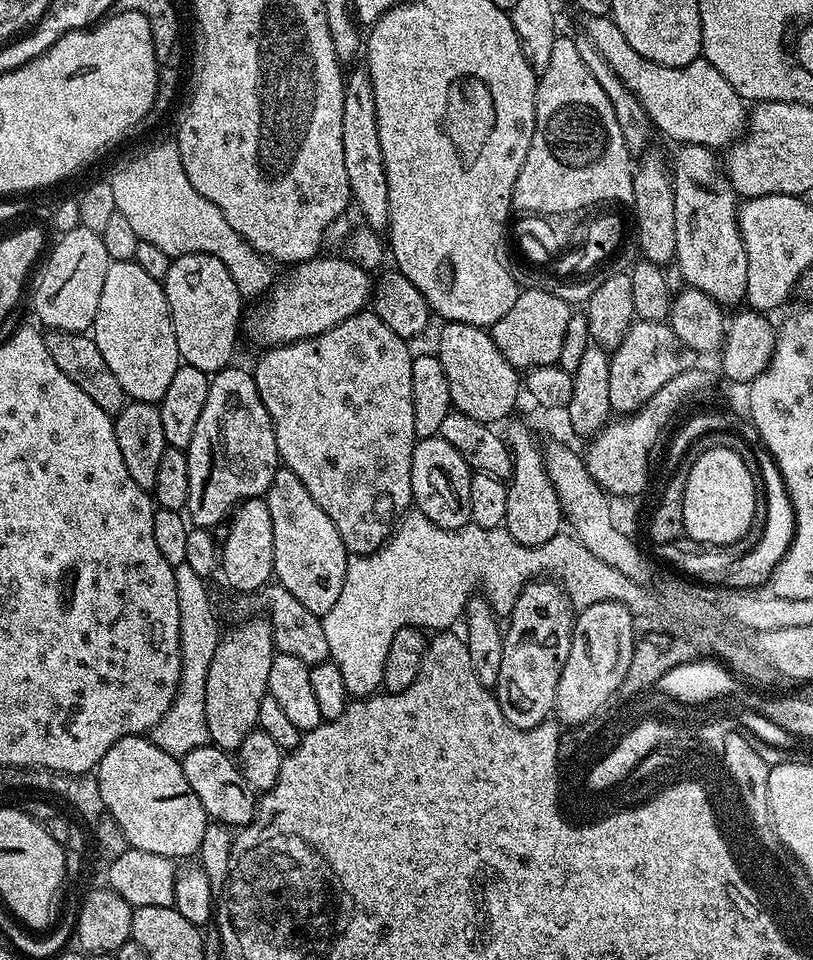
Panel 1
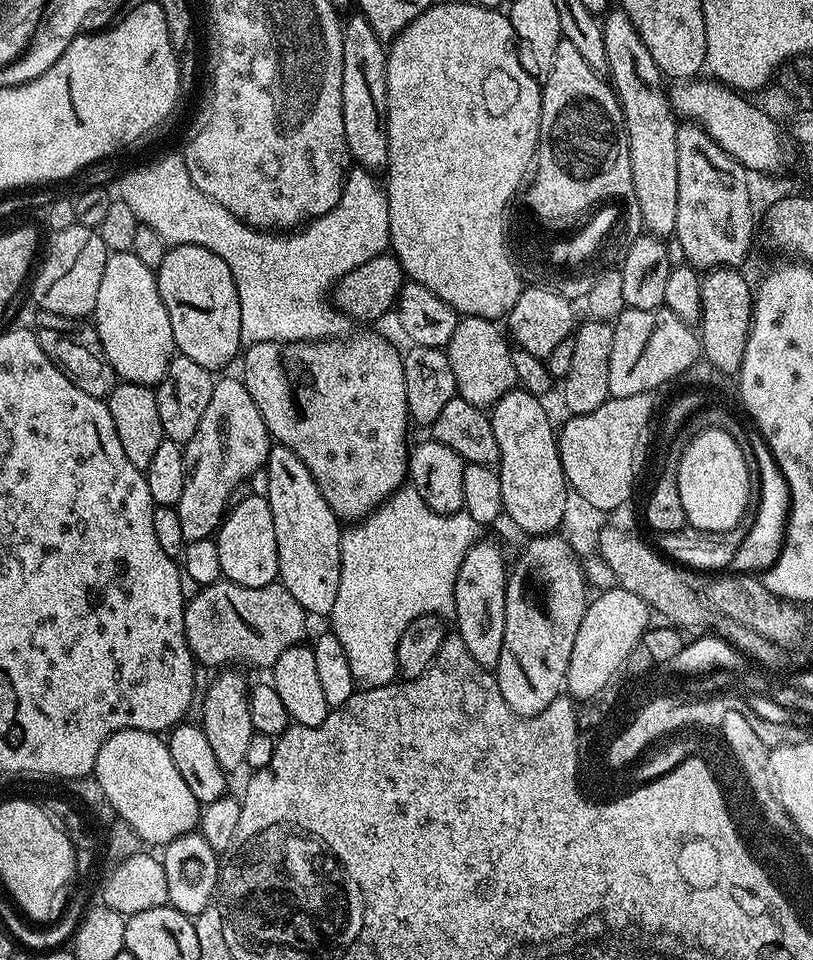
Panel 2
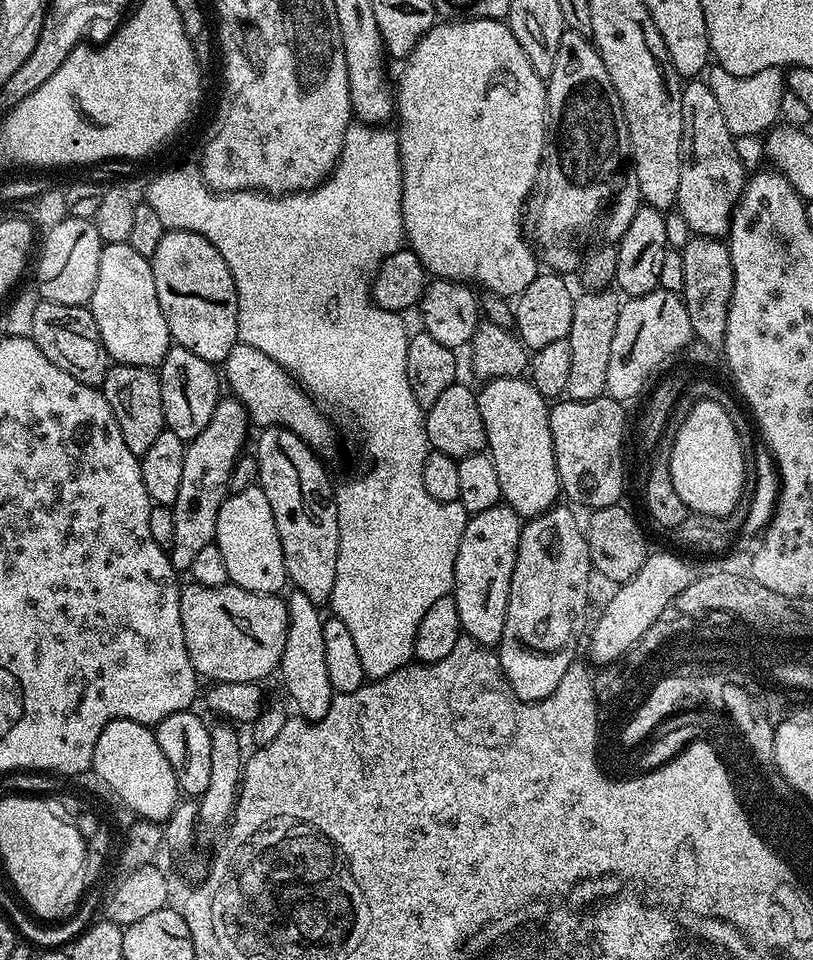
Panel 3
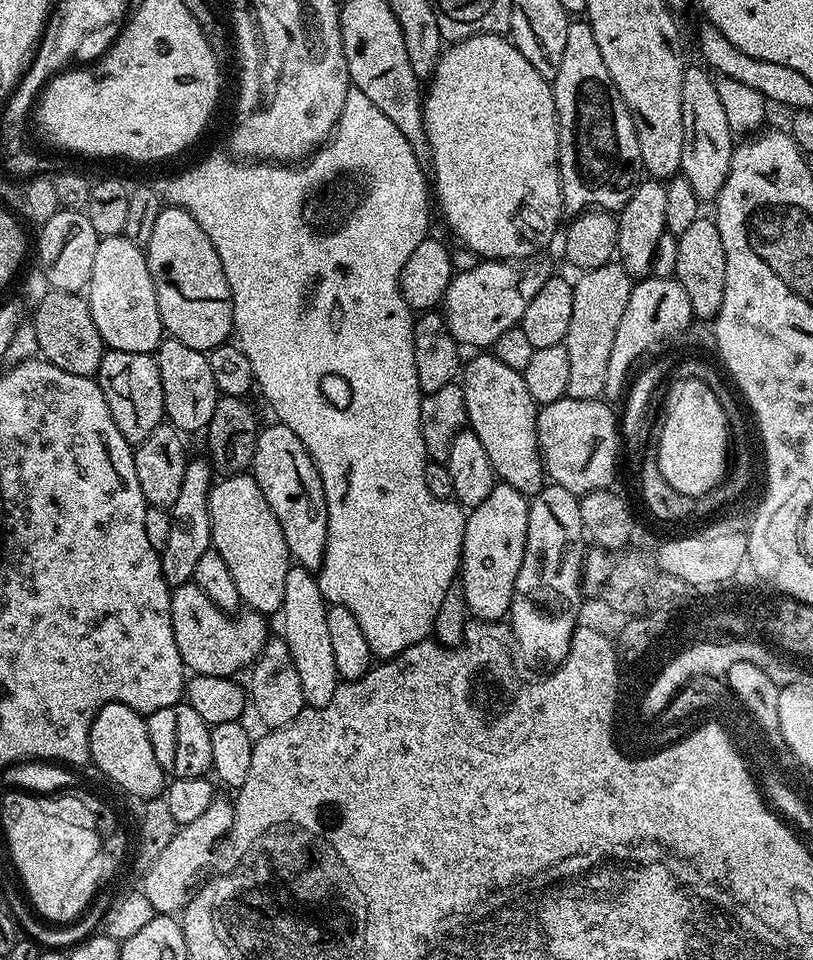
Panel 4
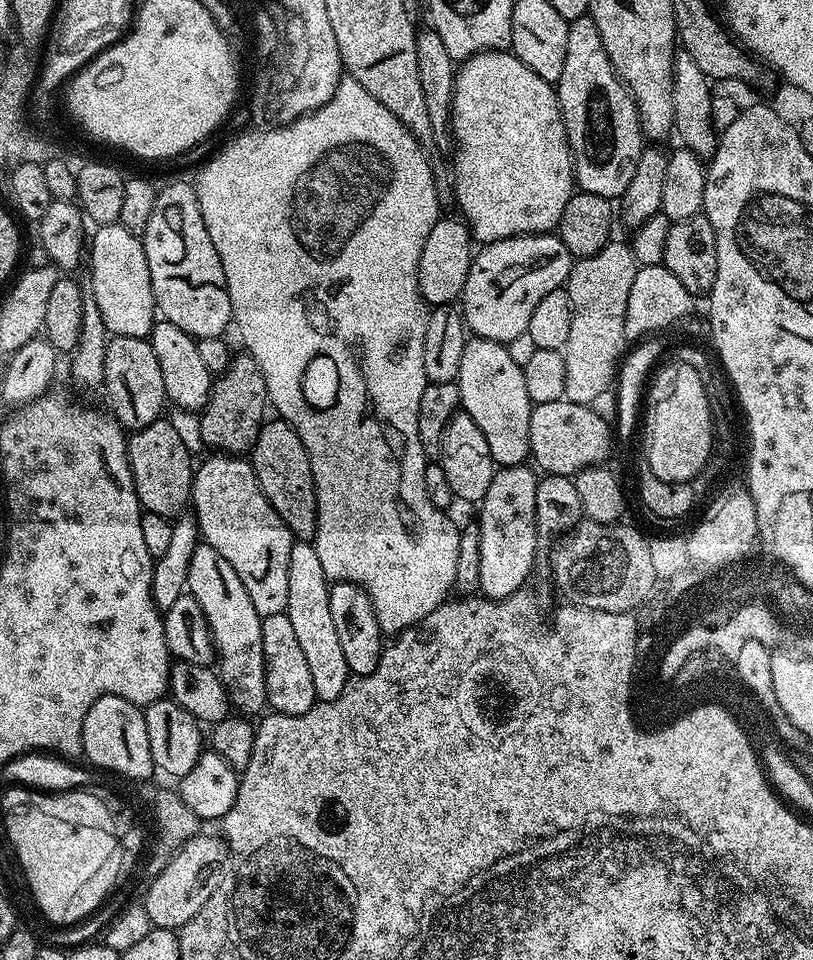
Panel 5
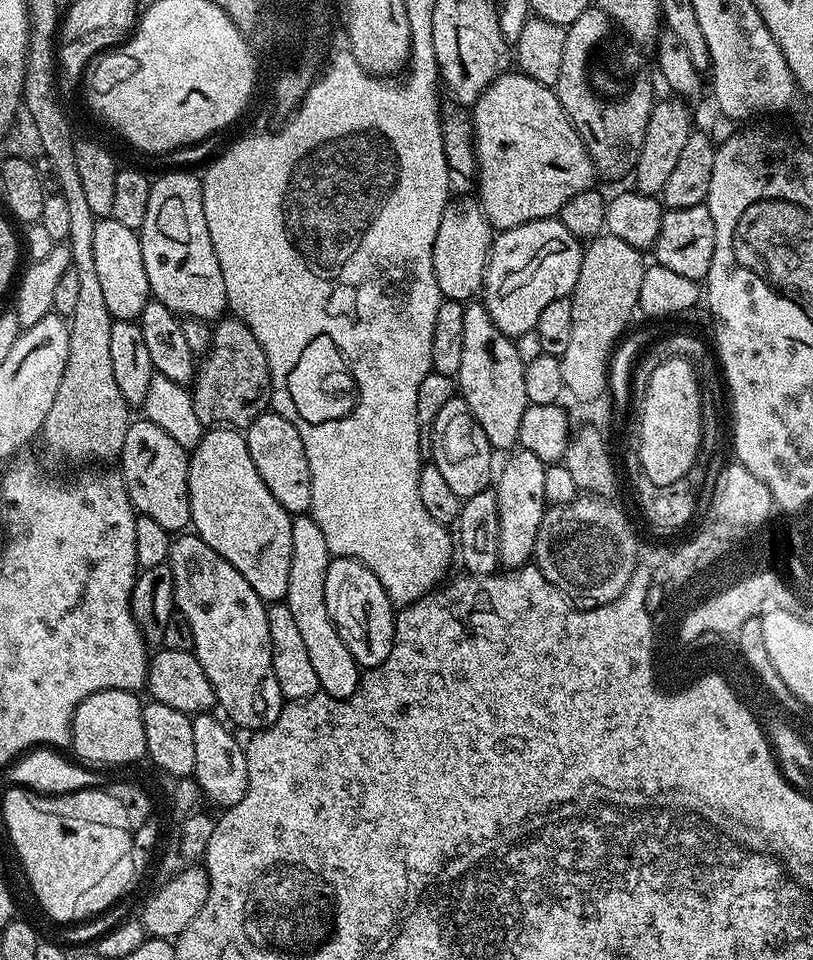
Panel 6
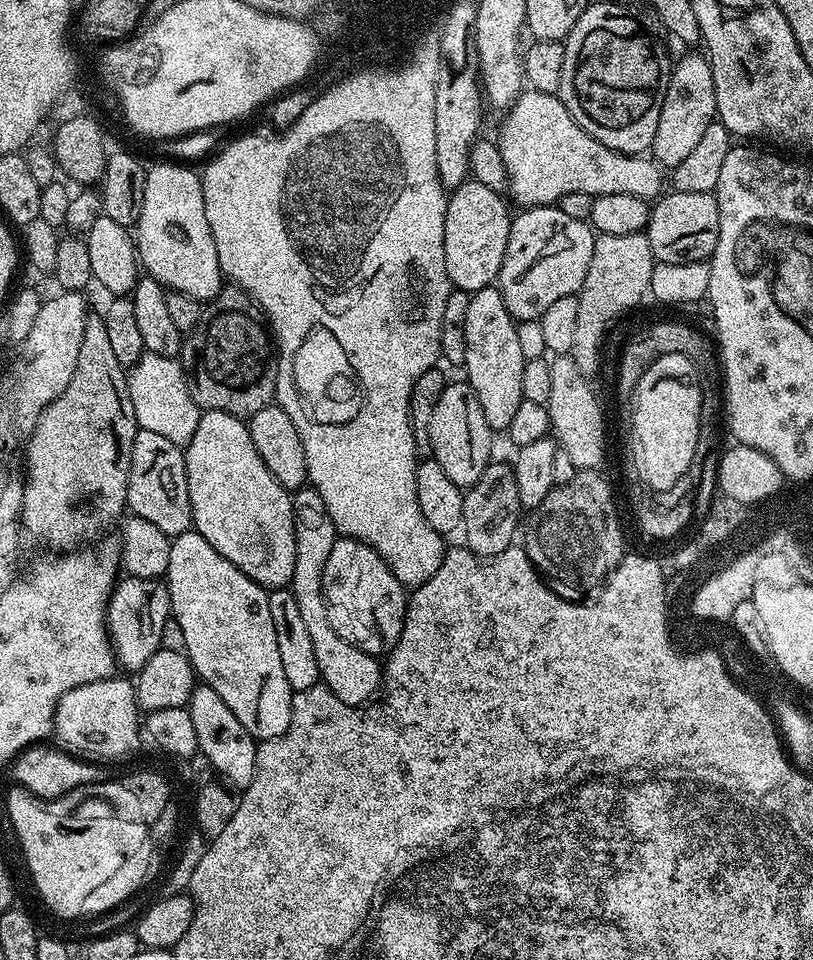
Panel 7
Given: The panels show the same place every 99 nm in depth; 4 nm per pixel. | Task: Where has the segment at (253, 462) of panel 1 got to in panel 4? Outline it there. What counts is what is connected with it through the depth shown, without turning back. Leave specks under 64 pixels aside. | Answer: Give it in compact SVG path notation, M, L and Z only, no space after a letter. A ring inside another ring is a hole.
M204 458L201 460L189 459L186 475L182 477L182 490L178 493L177 500L168 512L170 539L167 540L164 551L160 553L162 574L171 589L189 583L196 575L202 554L206 554L212 548L208 490L213 483L214 469L211 463Z

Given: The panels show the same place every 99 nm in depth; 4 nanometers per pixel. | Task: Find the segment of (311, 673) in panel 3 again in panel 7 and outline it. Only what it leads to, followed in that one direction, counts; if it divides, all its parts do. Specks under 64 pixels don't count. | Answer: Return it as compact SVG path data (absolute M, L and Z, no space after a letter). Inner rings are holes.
M297 488L291 493L291 498L296 557L290 590L298 602L302 622L310 634L310 643L314 646L314 659L318 662L321 681L332 691L334 698L338 698L338 702L346 702L351 708L367 705L377 695L375 692L379 693L382 688L381 661L358 650L350 642L346 642L346 638L339 636L334 626L330 626L330 618L324 605L322 574L326 558L330 558L330 550L334 550L338 539L336 527L326 510L326 502L322 502L322 494L318 494L316 488Z

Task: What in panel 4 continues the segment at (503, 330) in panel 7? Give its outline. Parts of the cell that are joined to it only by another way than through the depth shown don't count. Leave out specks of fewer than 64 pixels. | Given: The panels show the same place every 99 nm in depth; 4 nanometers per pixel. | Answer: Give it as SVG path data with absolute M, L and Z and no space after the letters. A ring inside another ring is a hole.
M476 354L472 361L462 368L462 387L466 398L467 427L482 442L486 450L486 458L490 458L490 466L503 483L514 486L514 490L525 494L535 494L544 487L546 473L544 462L540 459L538 446L538 430L536 429L536 414L538 405L530 398L530 390L526 390L524 373L506 366L494 354Z

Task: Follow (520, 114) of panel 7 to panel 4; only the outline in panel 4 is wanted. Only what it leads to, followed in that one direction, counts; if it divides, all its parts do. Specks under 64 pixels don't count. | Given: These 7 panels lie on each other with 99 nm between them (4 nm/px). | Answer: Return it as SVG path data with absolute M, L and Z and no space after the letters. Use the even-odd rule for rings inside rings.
M503 35L498 36L471 36L465 40L457 40L451 46L445 47L440 53L440 60L436 64L436 70L432 73L430 79L426 84L426 91L423 93L423 114L425 122L426 138L429 139L430 150L432 151L432 158L430 161L430 180L434 185L434 200L440 203L440 212L444 215L444 220L448 223L448 228L469 248L472 252L477 252L477 257L487 258L489 260L527 260L537 254L543 253L544 247L552 240L552 235L557 232L561 227L560 224L560 212L565 209L564 199L560 193L560 166L556 163L558 158L558 130L556 129L556 107L554 106L554 94L552 93L552 86L549 80L542 78L542 74L538 74L538 70L534 70L534 66L530 66L530 62L526 62L526 58L522 58L522 54L516 49L515 44L512 43L511 39L505 38Z

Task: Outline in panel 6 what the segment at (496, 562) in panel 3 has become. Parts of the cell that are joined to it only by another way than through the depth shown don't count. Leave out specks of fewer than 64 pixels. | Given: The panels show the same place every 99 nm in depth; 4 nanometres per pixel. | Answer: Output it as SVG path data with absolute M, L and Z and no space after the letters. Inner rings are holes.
M516 450L504 465L499 465L494 480L498 508L499 563L505 569L522 568L533 559L532 551L538 534L538 526L546 507L546 466L542 458L523 450ZM513 455L513 456L512 456Z

